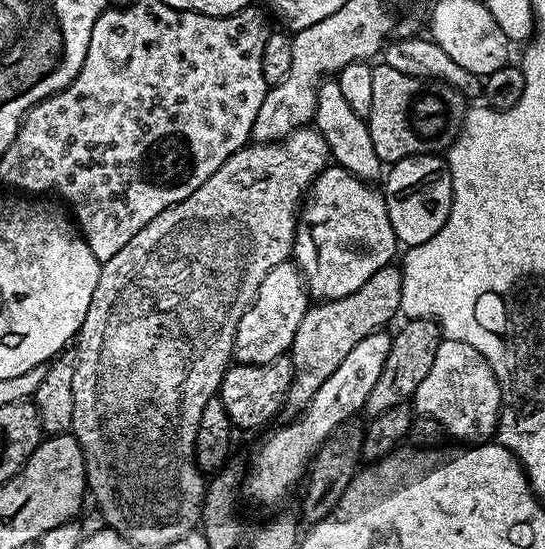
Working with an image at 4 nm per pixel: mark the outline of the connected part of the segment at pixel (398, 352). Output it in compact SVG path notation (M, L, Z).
M407 319L399 332L391 335L389 357L385 357L385 369L381 369L381 377L377 377L377 385L365 401L363 411L374 417L393 409L397 405L407 403L414 396L417 385L425 381L433 360L437 357L437 349L441 342L439 324L434 319Z

